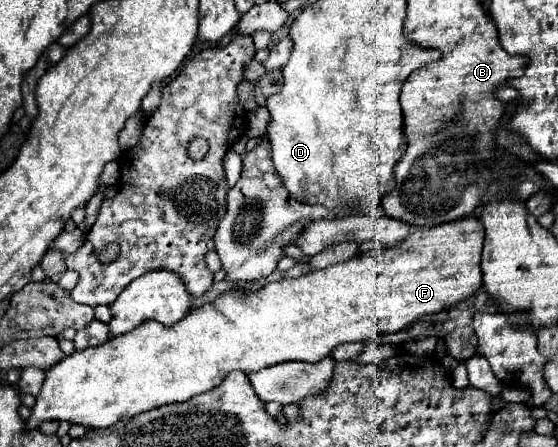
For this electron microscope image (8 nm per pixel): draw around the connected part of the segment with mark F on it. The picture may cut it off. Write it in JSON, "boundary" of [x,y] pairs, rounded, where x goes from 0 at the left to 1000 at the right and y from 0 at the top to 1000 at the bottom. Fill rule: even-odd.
{"boundary":[[[830,485],[823,494],[808,494],[772,508],[772,512],[740,512],[719,544],[704,548],[704,553],[690,553],[690,557],[676,557],[676,562],[658,562],[647,570],[629,575],[625,584],[615,584],[608,593],[593,593],[579,606],[561,606],[529,624],[507,624],[496,633],[482,633],[478,642],[471,642],[468,651],[446,655],[446,651],[403,651],[400,660],[392,660],[382,678],[364,682],[357,691],[339,696],[321,723],[314,723],[314,732],[292,732],[289,723],[256,723],[256,732],[242,732],[242,740],[228,745],[228,749],[213,749],[213,754],[199,754],[192,767],[177,772],[177,776],[163,776],[156,785],[134,785],[131,794],[116,799],[113,808],[106,808],[102,817],[95,817],[84,830],[81,857],[66,884],[66,897],[56,915],[56,933],[48,937],[45,955],[56,960],[70,960],[73,946],[81,942],[124,942],[131,951],[149,951],[149,955],[163,955],[163,960],[188,960],[199,955],[203,946],[217,942],[220,933],[242,933],[249,924],[260,924],[267,915],[278,915],[285,906],[303,906],[303,902],[324,902],[324,897],[339,897],[349,884],[371,879],[378,870],[385,870],[389,861],[396,861],[396,852],[421,826],[450,834],[450,830],[464,830],[471,821],[482,817],[496,817],[507,808],[547,808],[547,812],[568,812],[579,799],[593,794],[593,785],[608,772],[608,767],[622,767],[622,763],[665,763],[676,749],[701,749],[719,740],[722,732],[751,718],[754,709],[769,709],[780,705],[787,696],[794,696],[797,687],[808,687],[837,664],[844,664],[862,638],[866,638],[866,611],[862,611],[862,553],[866,553],[866,503],[855,485]]]}

